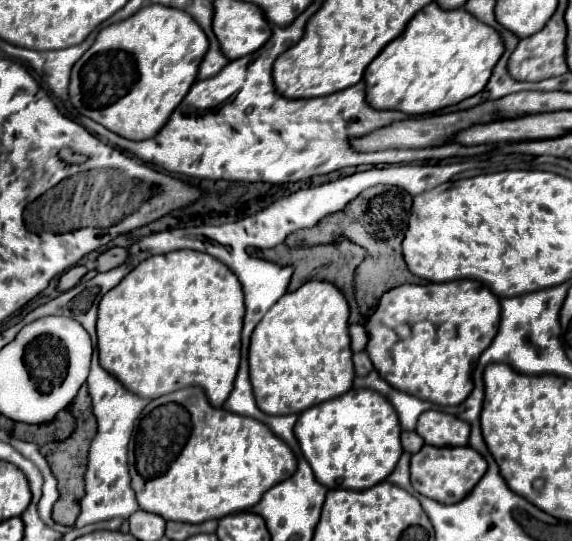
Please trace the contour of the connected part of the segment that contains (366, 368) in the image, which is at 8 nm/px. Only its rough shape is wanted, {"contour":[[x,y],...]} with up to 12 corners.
{"contour":[[365,351],[353,355],[355,375],[369,375],[373,365]]}

